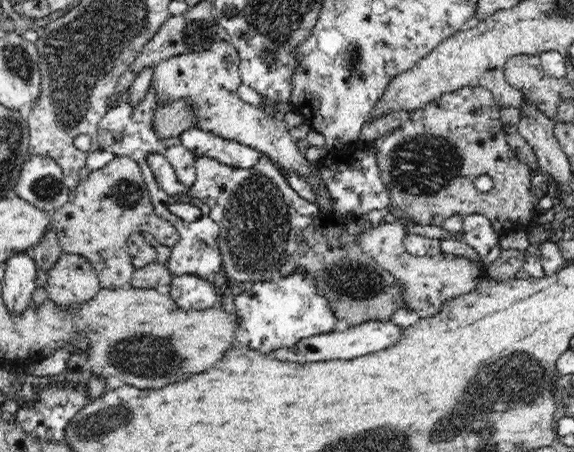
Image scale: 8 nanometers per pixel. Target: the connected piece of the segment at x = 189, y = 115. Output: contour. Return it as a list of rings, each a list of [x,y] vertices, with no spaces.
[[[171,100],[157,108],[153,128],[157,138],[179,136],[188,128],[195,128],[195,110],[187,100]]]

